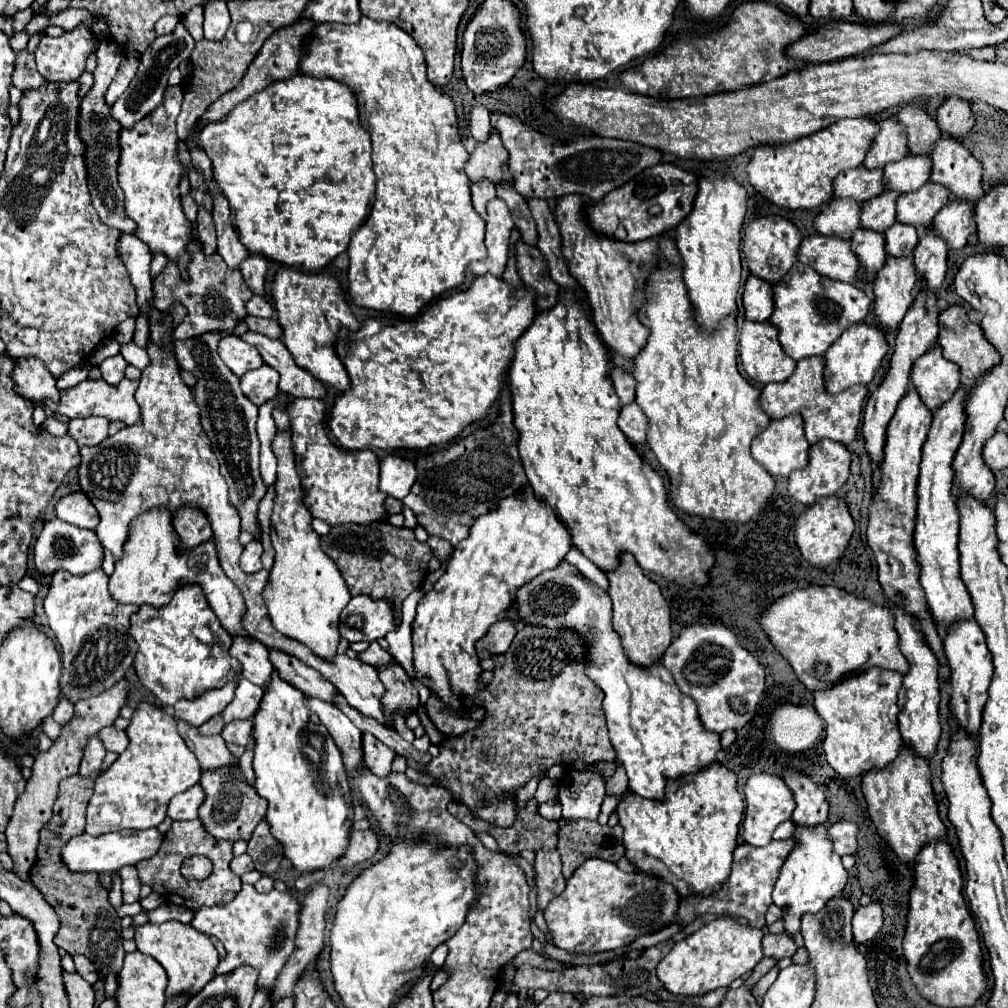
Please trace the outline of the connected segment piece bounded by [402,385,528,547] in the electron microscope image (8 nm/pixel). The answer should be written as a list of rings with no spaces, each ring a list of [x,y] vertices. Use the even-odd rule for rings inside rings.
[[[504,385],[500,395],[500,415],[492,425],[482,427],[474,435],[454,441],[436,453],[422,453],[414,461],[418,479],[408,497],[402,499],[404,505],[414,511],[418,523],[428,531],[428,535],[442,537],[456,547],[468,537],[472,523],[480,515],[496,509],[500,499],[520,493],[520,489],[526,487],[528,481],[516,443],[518,431],[512,423],[510,393]]]

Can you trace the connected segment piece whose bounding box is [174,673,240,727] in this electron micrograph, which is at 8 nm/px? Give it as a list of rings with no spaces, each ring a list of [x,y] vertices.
[[[236,673],[236,677],[232,681],[228,681],[220,689],[204,691],[200,697],[196,697],[192,701],[178,701],[174,705],[176,717],[188,721],[190,725],[200,727],[204,721],[208,721],[210,717],[214,717],[214,715],[218,715],[218,713],[224,711],[224,707],[234,697],[234,689],[238,687],[238,681],[240,681],[240,673]]]

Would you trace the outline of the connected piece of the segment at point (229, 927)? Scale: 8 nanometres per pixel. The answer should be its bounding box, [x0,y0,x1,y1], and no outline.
[192,883,300,993]

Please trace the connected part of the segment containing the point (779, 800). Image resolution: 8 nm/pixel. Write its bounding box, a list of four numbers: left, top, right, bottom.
[742,773,794,847]

